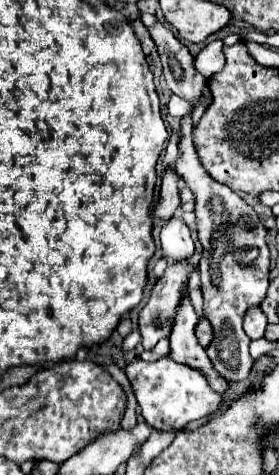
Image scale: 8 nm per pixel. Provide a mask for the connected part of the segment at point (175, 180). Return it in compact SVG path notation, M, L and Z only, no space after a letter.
M171 166L163 174L161 198L159 198L159 204L155 208L155 216L163 218L163 220L169 220L177 212L179 204L181 204L181 198L179 198L179 176L177 176L175 168Z

